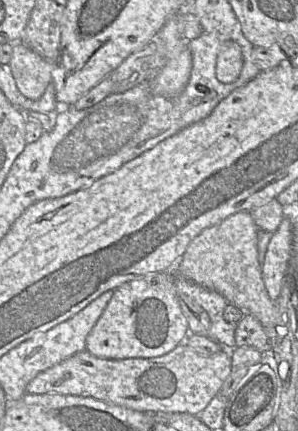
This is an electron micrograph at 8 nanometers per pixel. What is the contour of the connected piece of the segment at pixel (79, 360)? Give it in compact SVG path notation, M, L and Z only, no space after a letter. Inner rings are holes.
M184 342L155 358L104 359L86 349L40 372L26 386L26 393L71 394L91 397L146 413L175 412L197 415L220 392L231 369L232 349L202 356Z

